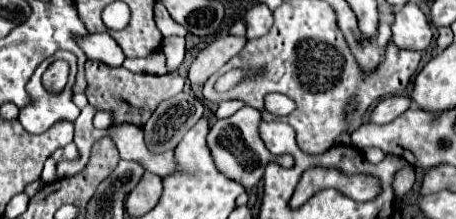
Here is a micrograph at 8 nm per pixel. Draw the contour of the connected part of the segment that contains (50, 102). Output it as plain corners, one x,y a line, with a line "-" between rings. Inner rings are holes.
60,50
48,57
48,61
42,62
34,71
32,81
28,83
28,93
36,97
36,105
28,105
28,109
20,111
20,123
28,133
44,133
58,121
70,121
74,123
80,115
80,109
72,103
71,86
75,83
77,74
77,58
68,51
-
56,59
68,61
70,74
67,85
60,93
49,93
42,87
42,75
48,65

